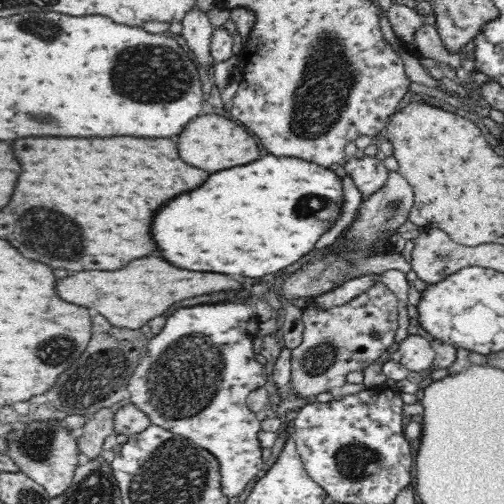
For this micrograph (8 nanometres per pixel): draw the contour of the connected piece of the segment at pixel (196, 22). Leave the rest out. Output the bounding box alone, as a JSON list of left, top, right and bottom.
[181,6,213,71]

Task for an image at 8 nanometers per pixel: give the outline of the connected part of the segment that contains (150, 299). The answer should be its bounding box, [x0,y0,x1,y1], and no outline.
[56,258,242,330]

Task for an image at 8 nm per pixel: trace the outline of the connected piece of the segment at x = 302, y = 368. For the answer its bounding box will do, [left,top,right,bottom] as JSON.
[291,280,398,396]

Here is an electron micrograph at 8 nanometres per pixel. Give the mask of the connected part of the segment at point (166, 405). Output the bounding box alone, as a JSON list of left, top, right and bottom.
[125,296,270,497]

